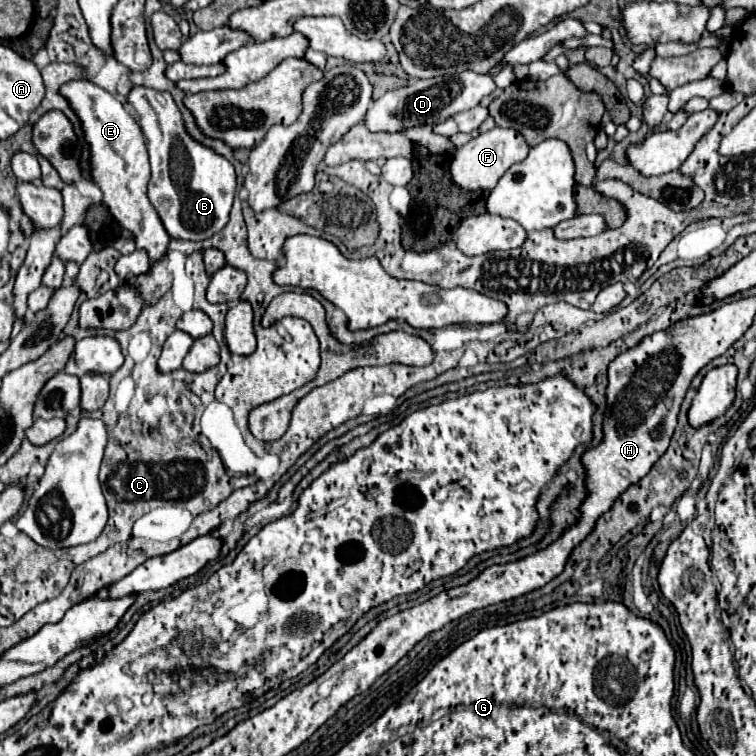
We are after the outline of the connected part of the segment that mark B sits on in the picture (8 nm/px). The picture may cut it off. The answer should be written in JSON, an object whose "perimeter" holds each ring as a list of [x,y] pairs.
{"perimeter":[[[134,87],[126,103],[132,107],[146,137],[152,177],[148,195],[172,239],[204,241],[222,231],[228,223],[236,193],[236,173],[230,161],[212,149],[196,143],[184,129],[182,115],[170,93]]]}

